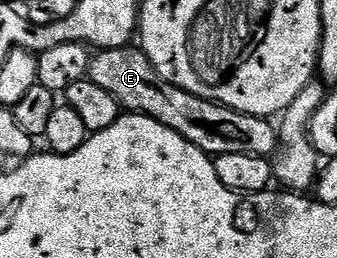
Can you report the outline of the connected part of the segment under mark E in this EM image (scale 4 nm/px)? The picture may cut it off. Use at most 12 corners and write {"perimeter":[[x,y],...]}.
{"perimeter":[[135,45],[96,50],[88,78],[203,154],[271,159],[269,119],[170,84]]}

